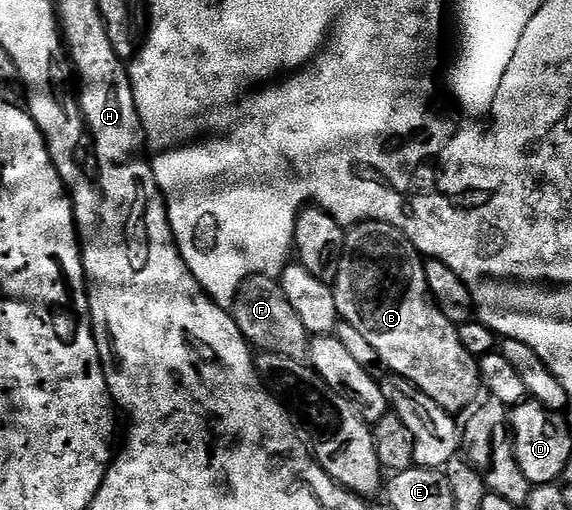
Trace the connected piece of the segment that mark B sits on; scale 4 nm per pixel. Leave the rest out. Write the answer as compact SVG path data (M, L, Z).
M364 220L347 229L344 238L344 253L338 266L338 274L332 284L334 302L338 302L338 314L343 323L354 326L358 334L370 342L376 351L376 359L385 364L401 380L409 380L418 390L422 390L438 406L453 414L460 414L463 408L471 409L482 392L480 360L466 350L457 325L442 314L442 310L432 297L424 269L426 260L419 250L410 242L402 230L386 222Z

